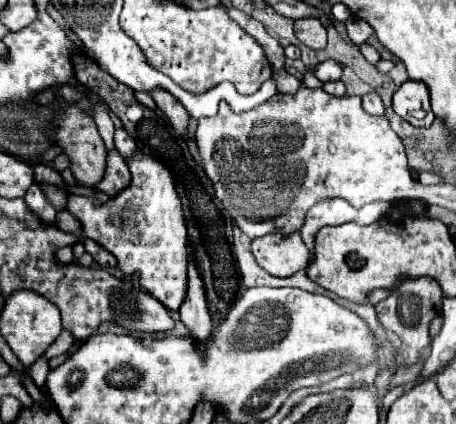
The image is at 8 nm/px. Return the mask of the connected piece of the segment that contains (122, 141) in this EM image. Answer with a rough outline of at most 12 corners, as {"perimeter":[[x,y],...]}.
{"perimeter":[[120,127],[114,133],[118,153],[130,161],[134,139]]}

